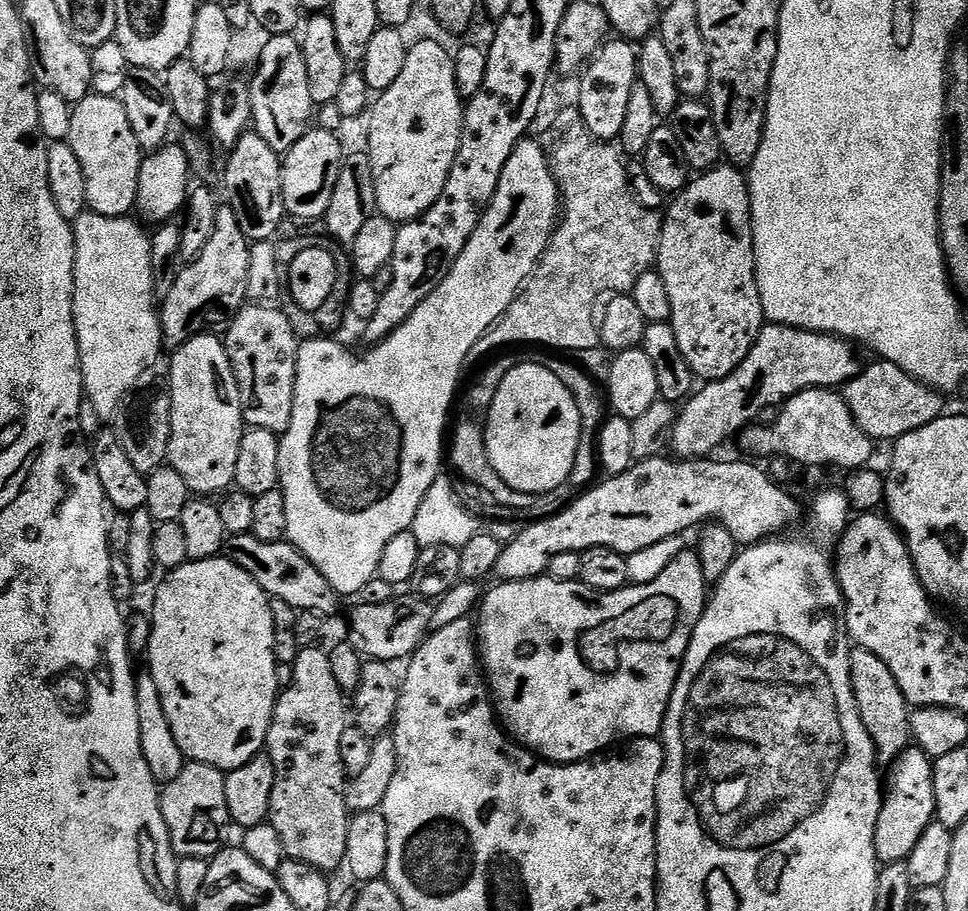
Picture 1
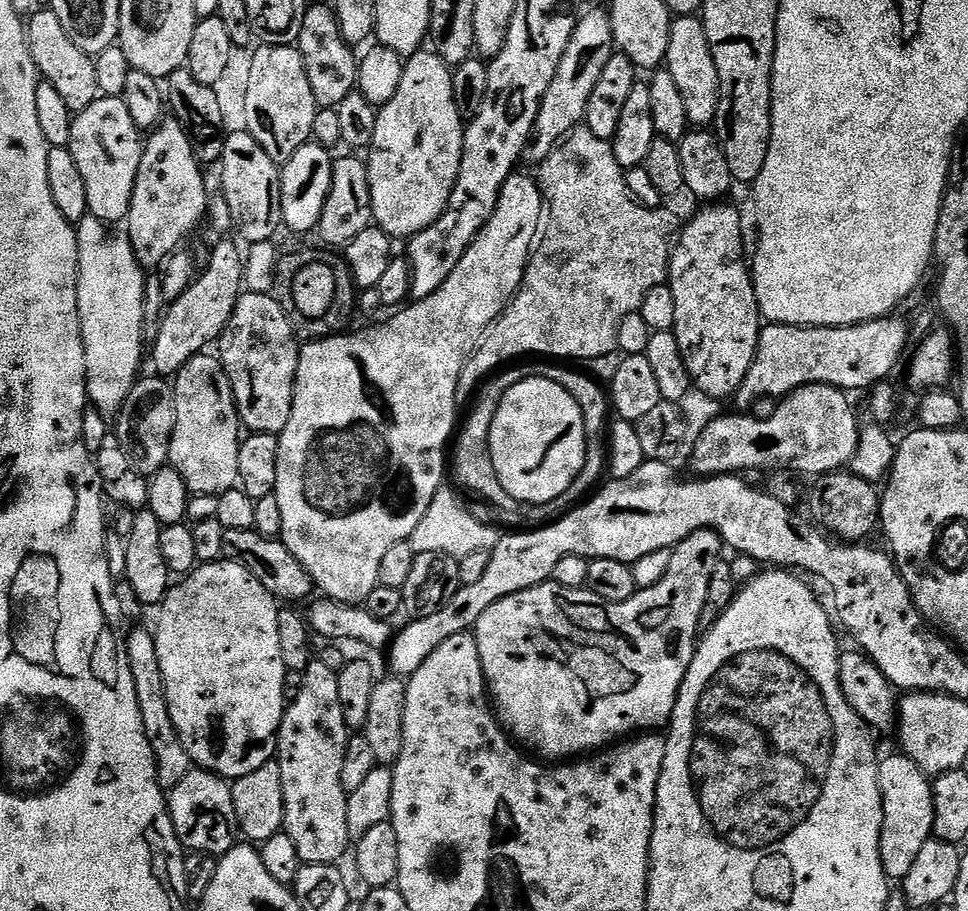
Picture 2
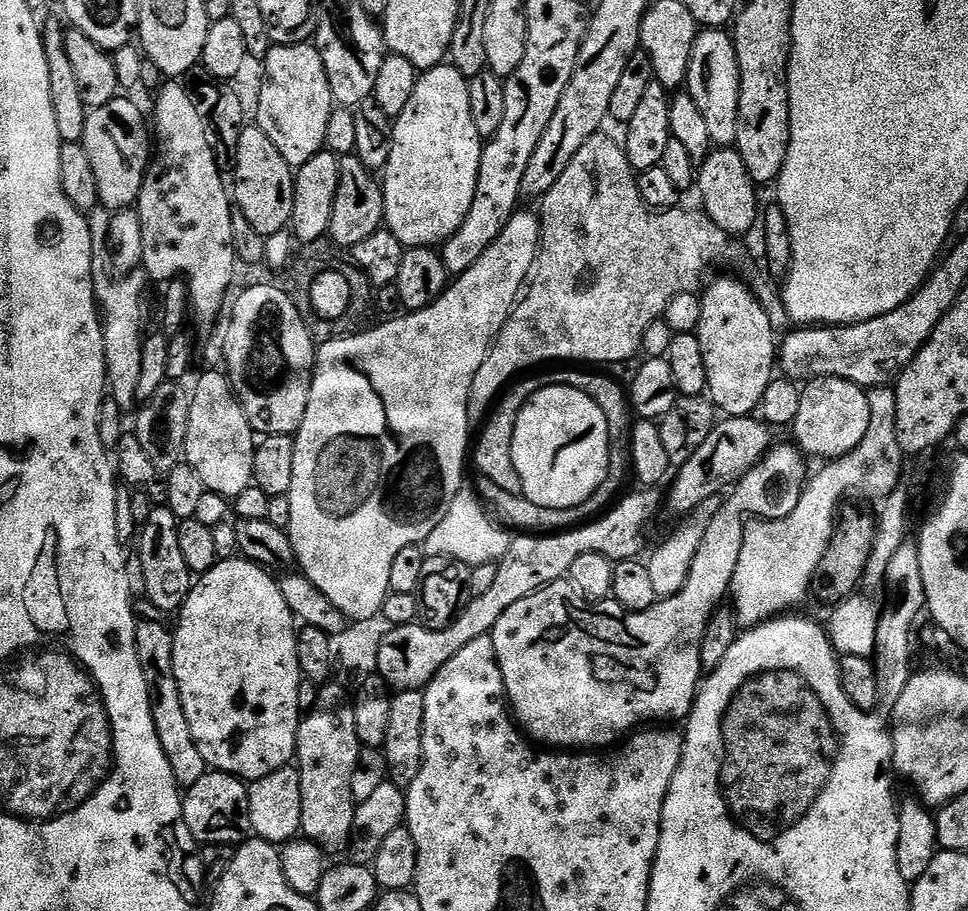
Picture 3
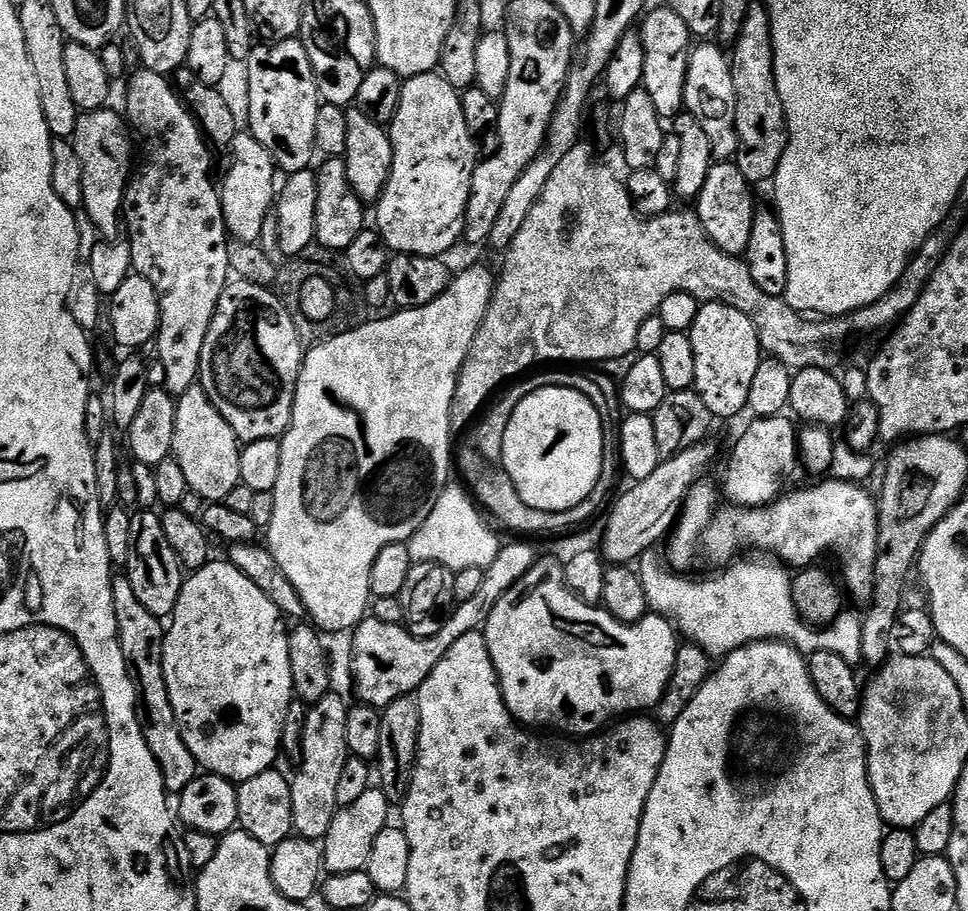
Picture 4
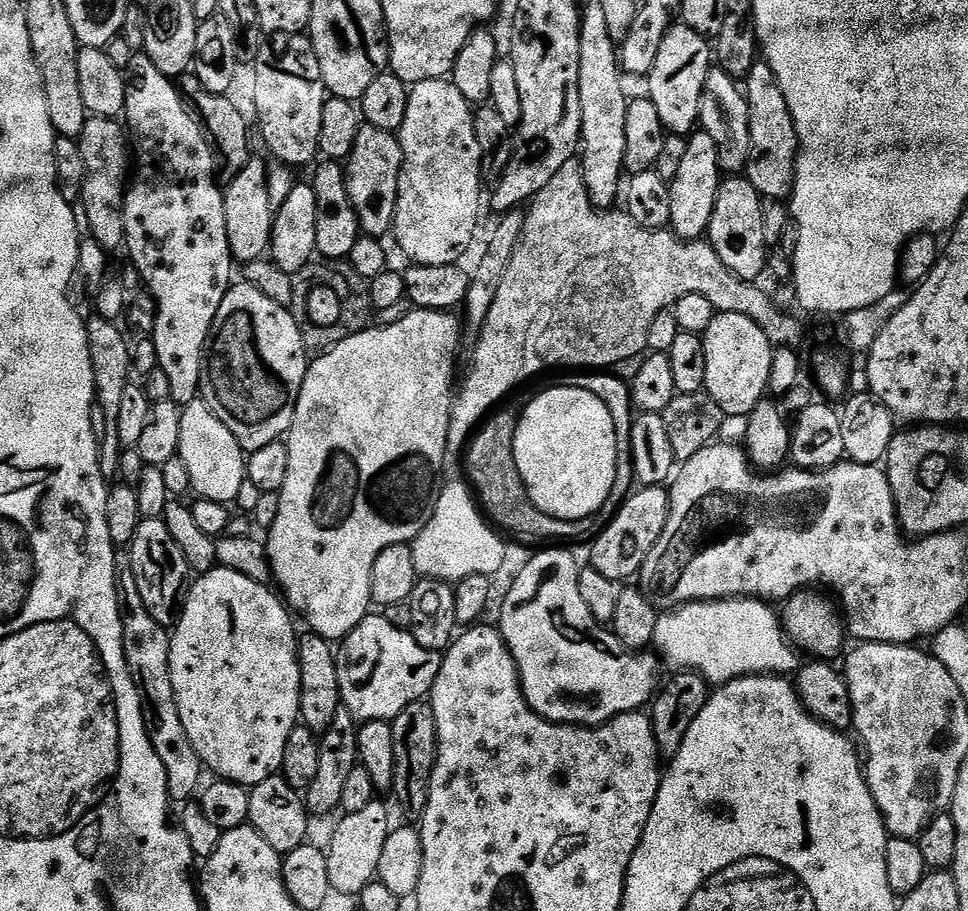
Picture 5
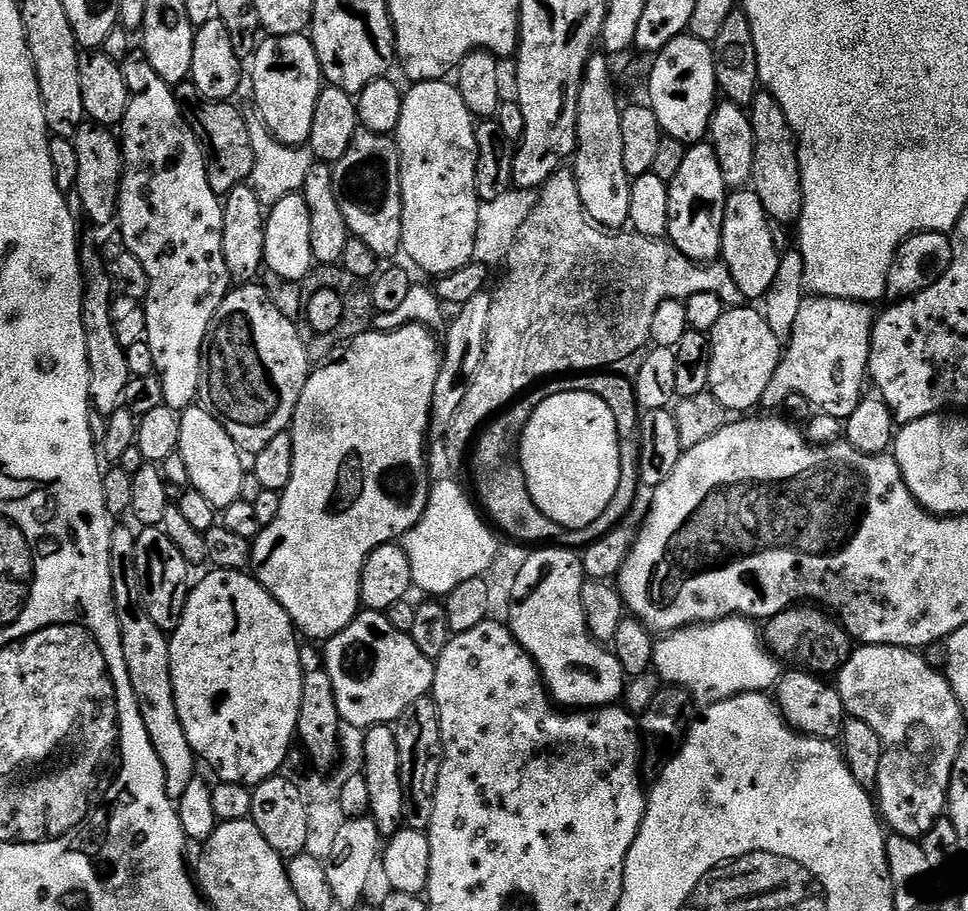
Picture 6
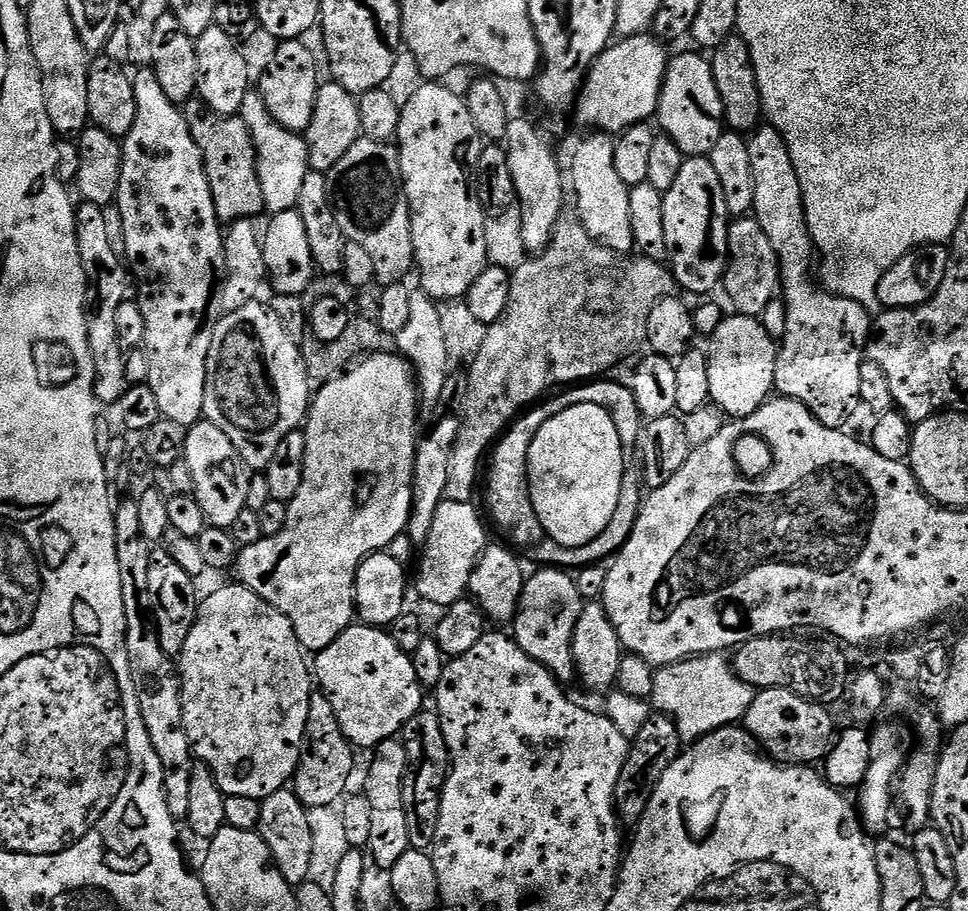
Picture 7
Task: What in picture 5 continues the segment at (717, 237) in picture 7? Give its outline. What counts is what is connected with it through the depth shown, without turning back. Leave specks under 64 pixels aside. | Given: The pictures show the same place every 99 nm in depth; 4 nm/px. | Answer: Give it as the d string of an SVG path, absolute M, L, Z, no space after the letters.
M696 130L687 137L687 141L682 167L678 169L676 177L670 181L670 228L678 236L700 238L707 233L710 226L722 173L718 162L718 150L710 134Z

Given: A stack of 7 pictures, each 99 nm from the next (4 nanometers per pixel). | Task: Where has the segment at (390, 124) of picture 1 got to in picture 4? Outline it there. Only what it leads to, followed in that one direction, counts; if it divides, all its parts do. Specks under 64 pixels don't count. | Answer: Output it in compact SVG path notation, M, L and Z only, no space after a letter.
M427 72L421 76L410 76L403 81L400 108L390 125L390 135L392 138L392 149L394 150L394 162L392 163L392 174L388 179L388 184L384 188L384 195L380 197L376 208L375 231L379 232L381 238L388 243L389 249L393 253L405 256L434 256L439 258L444 252L457 247L465 235L465 216L472 202L472 185L477 179L478 157L476 158L476 144L472 141L473 129L468 127L468 118L464 115L464 101L461 93L442 74Z

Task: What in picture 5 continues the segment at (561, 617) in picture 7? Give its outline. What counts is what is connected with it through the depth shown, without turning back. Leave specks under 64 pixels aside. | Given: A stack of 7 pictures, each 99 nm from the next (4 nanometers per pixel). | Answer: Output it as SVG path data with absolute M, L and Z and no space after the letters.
M560 548L537 551L506 597L498 631L520 672L520 689L524 691L526 702L543 720L551 720L554 724L595 726L643 709L658 691L656 679L660 676L662 664L651 651L636 651L614 642L611 627L596 620L586 602L582 602L577 579L578 563L570 553Z

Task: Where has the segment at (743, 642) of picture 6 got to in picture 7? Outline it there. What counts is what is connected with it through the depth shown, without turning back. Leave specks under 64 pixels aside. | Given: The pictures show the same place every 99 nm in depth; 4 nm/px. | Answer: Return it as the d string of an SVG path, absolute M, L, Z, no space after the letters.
M719 652L690 656L687 660L680 660L676 664L661 667L656 672L651 699L661 713L675 719L680 731L681 741L695 742L701 736L708 736L712 732L717 732L720 728L735 725L737 722L743 721L745 714L750 710L750 702L754 702L757 689L747 680L740 679L735 667L730 663L729 657L728 660L726 657L727 655Z

